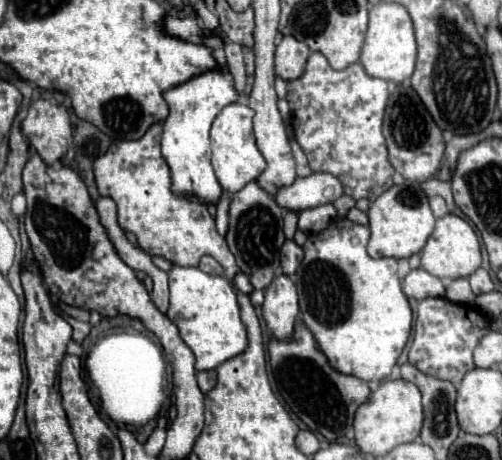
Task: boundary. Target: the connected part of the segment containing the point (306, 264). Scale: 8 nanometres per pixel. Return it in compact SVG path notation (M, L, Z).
M338 219L324 233L308 235L304 259L296 271L296 287L302 319L330 365L362 381L382 381L390 377L410 337L410 327L414 341L416 317L412 324L412 311L402 281L410 271L422 269L422 257L414 253L402 259L372 259L366 253L366 243L370 243L370 219L366 227Z

